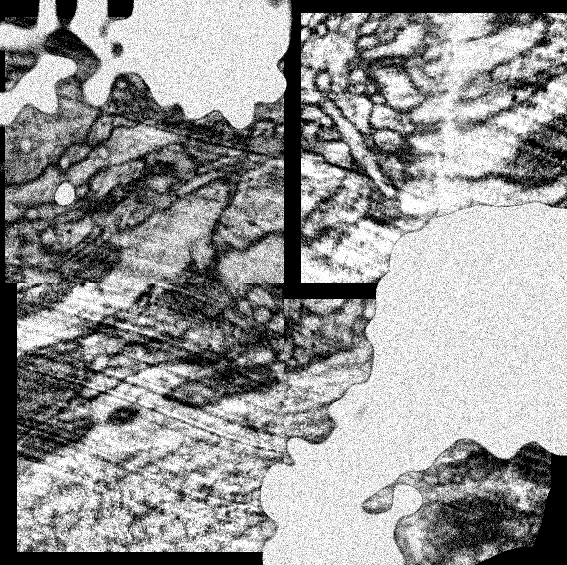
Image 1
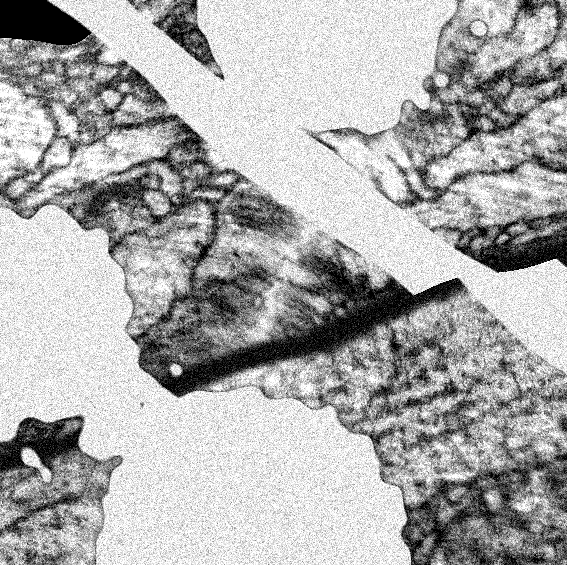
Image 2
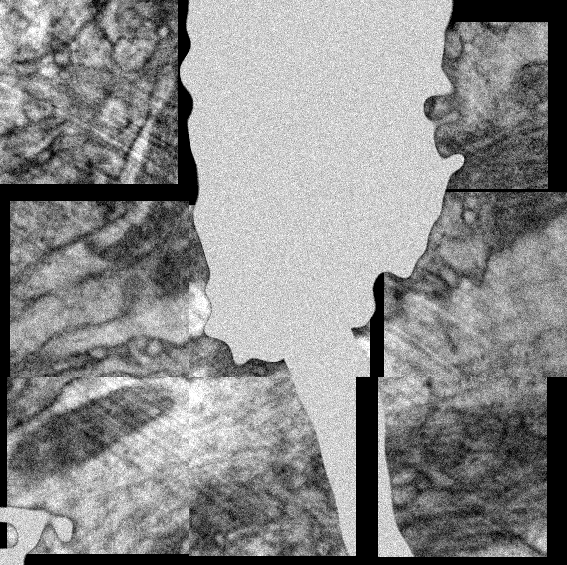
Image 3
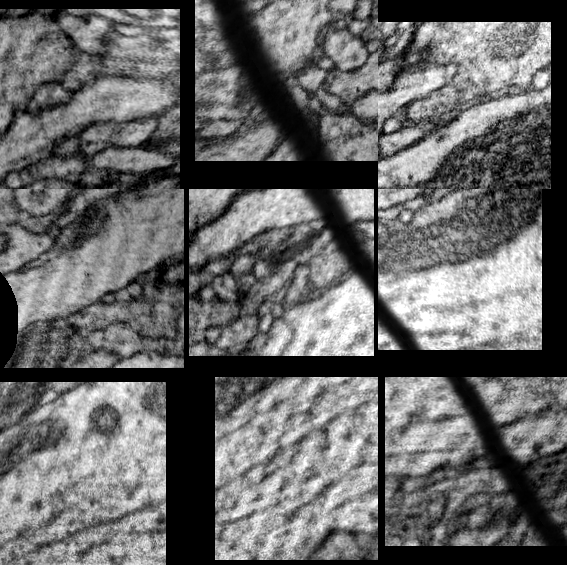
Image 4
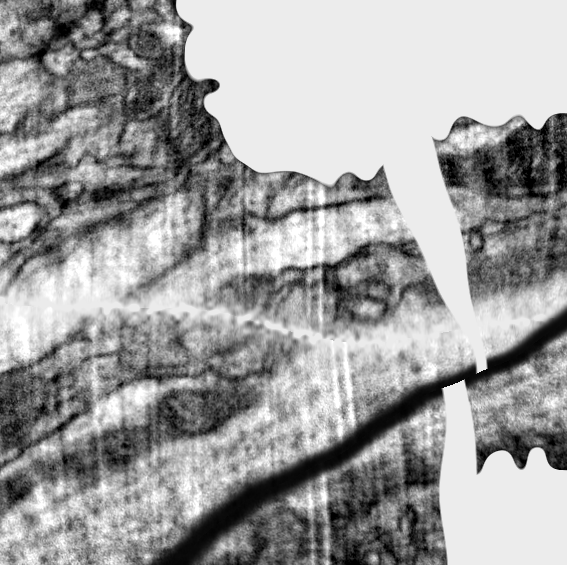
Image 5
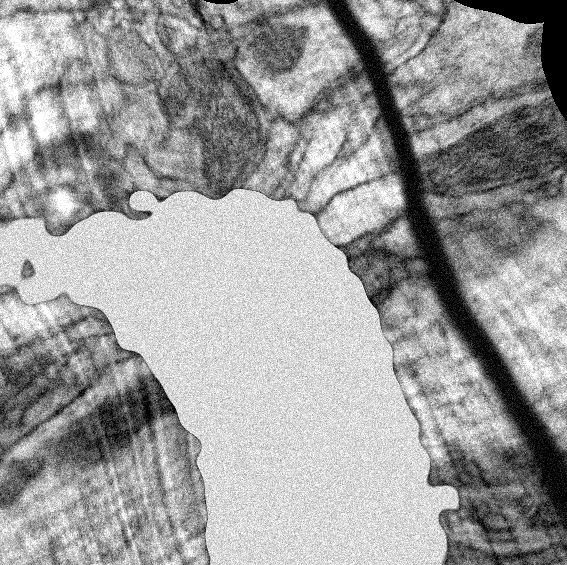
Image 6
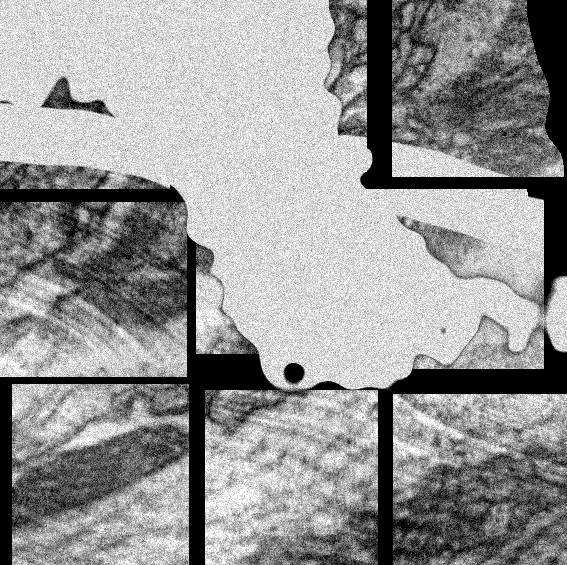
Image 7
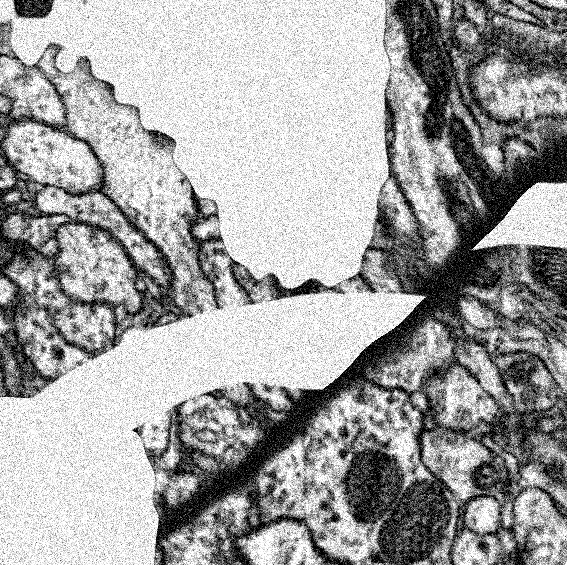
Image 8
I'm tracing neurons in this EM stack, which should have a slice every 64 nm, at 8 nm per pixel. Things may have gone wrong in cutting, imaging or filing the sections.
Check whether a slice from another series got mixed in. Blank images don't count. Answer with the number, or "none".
8

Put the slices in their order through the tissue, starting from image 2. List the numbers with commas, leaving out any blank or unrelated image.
2, 1, 4, 5, 6, 3, 7

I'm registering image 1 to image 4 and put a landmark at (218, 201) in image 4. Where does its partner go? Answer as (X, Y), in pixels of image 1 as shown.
(202, 249)

